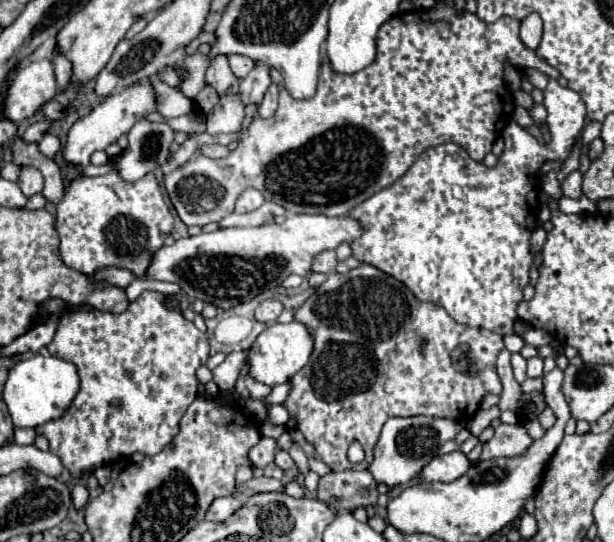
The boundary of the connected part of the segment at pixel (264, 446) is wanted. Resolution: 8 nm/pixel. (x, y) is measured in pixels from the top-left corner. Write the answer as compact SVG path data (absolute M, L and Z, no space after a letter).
M262 438L254 448L250 448L248 458L254 468L264 468L270 462L274 462L276 454L276 440L274 438Z

